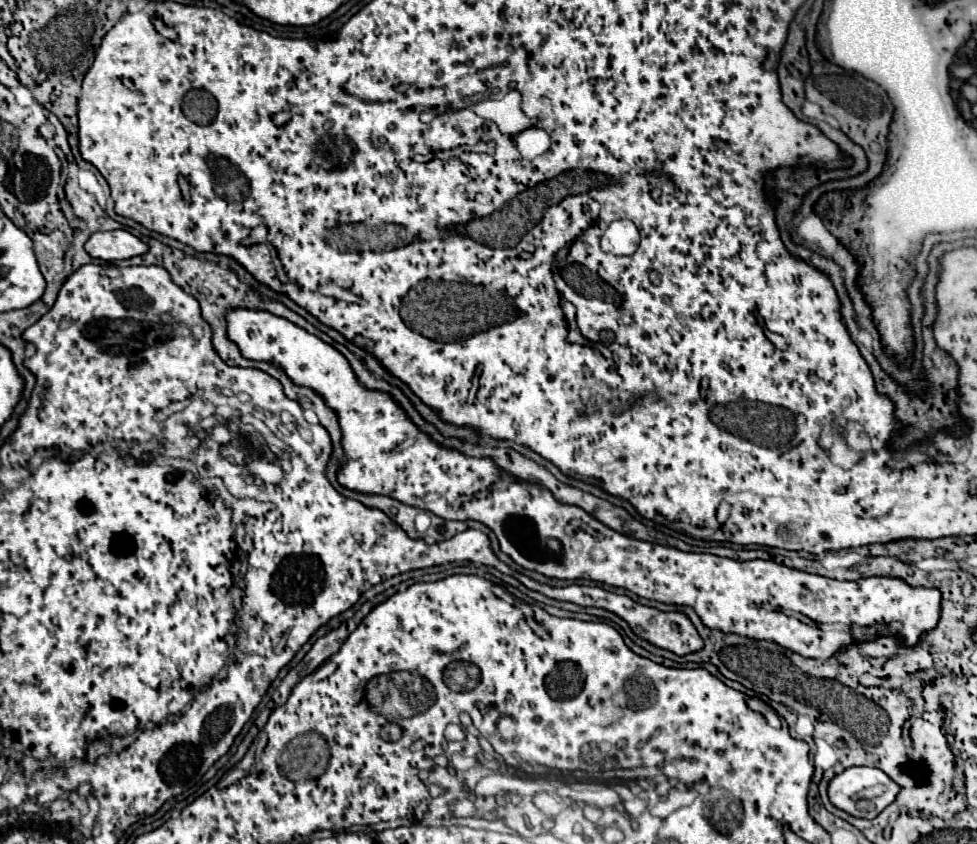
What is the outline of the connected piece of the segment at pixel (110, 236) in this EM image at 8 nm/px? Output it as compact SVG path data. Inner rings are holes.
M112 230L112 232L94 232L86 242L86 252L92 258L102 260L126 260L138 254L144 254L148 248L142 240L132 236L126 230Z

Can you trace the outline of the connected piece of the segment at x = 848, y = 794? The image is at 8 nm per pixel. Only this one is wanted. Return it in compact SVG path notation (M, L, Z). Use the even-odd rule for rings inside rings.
M860 766L860 768L848 768L842 774L834 776L828 786L828 796L836 808L840 808L852 816L876 818L888 804L894 802L898 790L900 790L898 784L894 780L890 780L882 770Z

